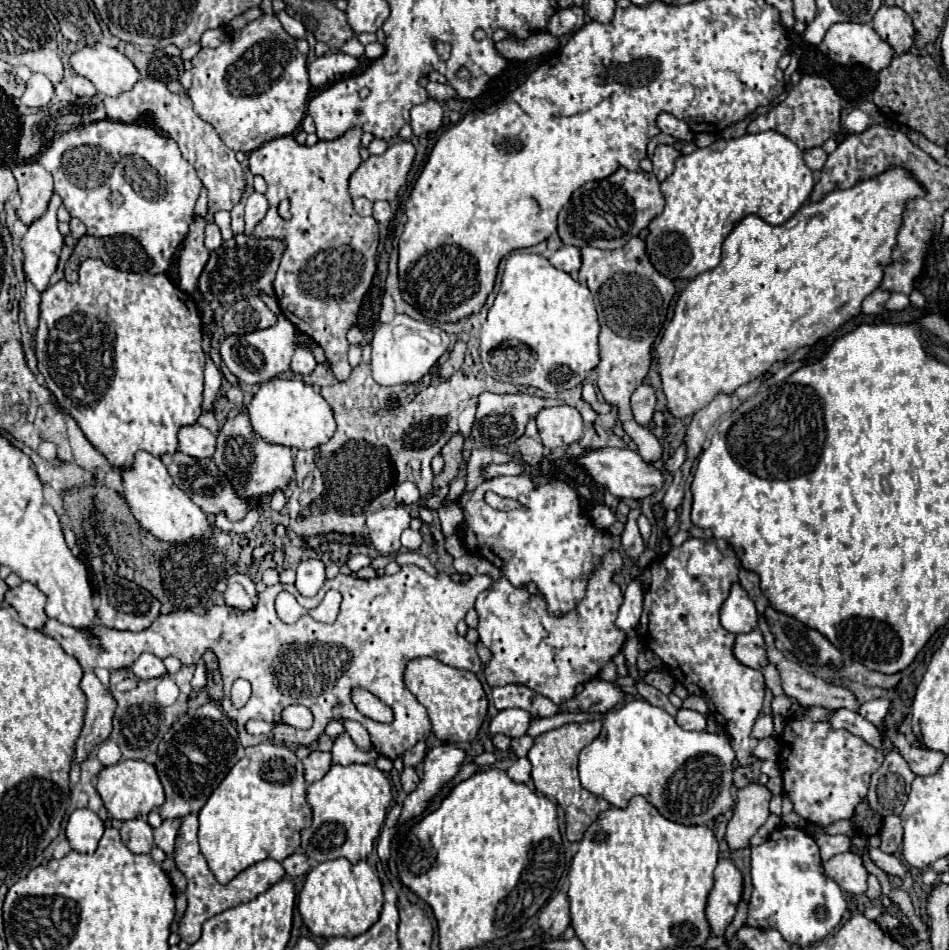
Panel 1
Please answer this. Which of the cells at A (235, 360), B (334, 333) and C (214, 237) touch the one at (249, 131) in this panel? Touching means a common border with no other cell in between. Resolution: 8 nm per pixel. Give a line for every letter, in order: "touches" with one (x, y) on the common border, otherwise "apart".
A: apart
B: touches (270, 140)
C: apart

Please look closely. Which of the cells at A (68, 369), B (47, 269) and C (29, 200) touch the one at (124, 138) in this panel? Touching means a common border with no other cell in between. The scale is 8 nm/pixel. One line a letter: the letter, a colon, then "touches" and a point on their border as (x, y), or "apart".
A: touches (154, 273)
B: touches (59, 196)
C: touches (47, 172)

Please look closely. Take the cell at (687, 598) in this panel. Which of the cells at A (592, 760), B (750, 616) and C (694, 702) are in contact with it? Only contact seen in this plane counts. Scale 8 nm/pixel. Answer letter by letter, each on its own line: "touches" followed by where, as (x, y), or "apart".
A: touches (730, 742)
B: touches (721, 607)
C: touches (703, 698)

